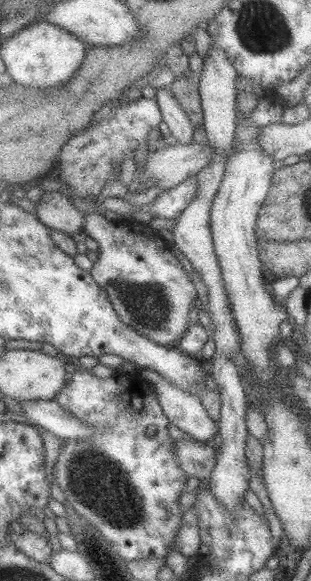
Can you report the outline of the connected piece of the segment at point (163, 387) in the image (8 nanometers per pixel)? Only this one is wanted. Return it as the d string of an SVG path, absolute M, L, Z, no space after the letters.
M151 368L143 369L142 375L153 384L171 423L190 433L195 441L213 441L222 430L222 425L213 419L201 396L185 391Z

